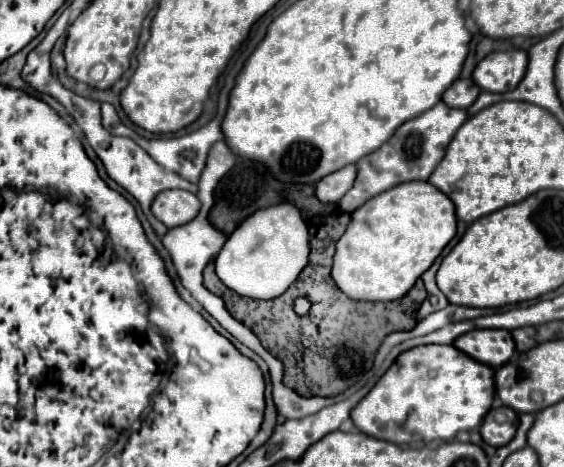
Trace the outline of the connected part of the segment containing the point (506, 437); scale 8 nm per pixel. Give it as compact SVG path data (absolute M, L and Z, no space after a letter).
M495 406L483 420L481 436L489 446L499 448L505 446L515 436L517 426L519 426L519 416L515 410L507 406Z

